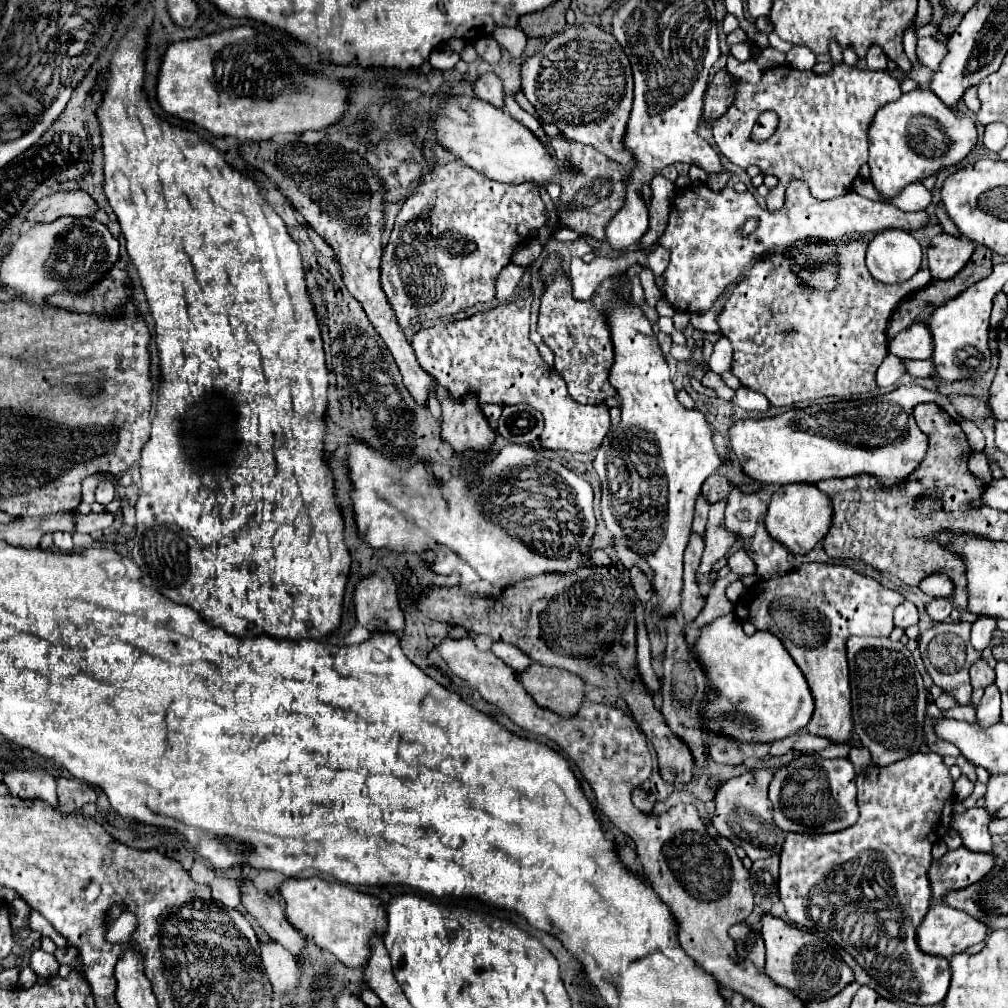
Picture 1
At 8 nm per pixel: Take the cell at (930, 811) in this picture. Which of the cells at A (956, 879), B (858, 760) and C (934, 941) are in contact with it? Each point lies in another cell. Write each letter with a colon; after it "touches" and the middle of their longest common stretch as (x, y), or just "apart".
A: touches (928, 881)
B: touches (863, 769)
C: touches (915, 939)

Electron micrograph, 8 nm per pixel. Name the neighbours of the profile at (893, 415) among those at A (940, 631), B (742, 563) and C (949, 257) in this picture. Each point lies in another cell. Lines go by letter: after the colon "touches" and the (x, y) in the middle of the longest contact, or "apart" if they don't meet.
A: apart
B: apart
C: apart

